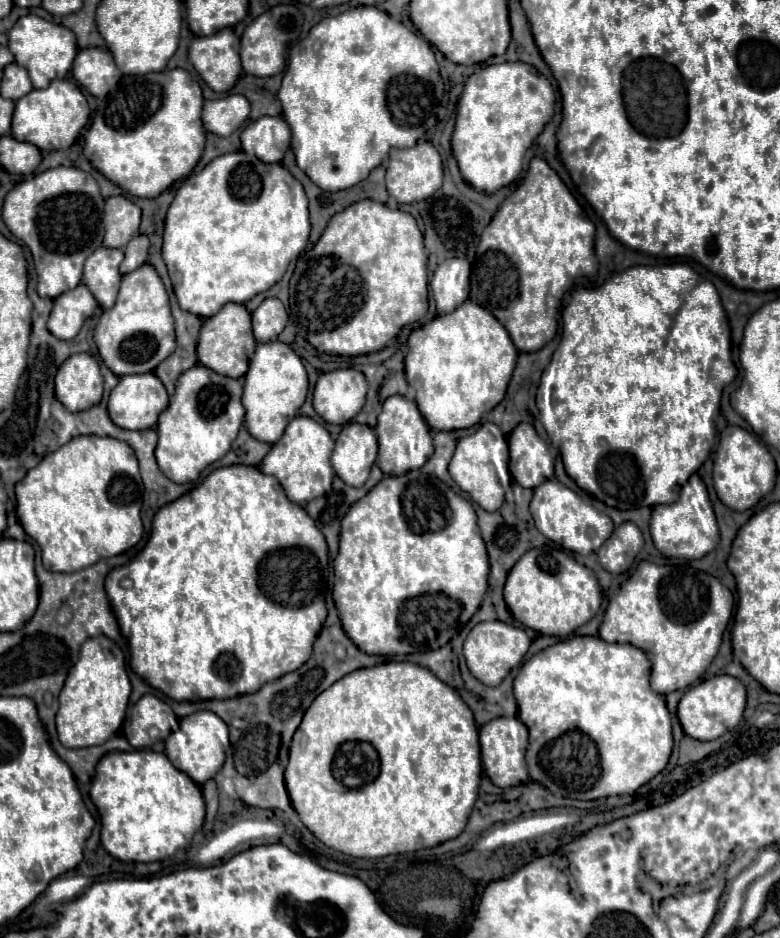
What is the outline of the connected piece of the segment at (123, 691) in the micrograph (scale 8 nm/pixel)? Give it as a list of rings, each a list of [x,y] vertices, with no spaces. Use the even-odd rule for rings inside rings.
[[[106,636],[88,638],[82,644],[78,662],[70,668],[64,688],[58,696],[60,708],[56,712],[56,728],[62,746],[66,748],[86,748],[104,744],[122,726],[128,698],[130,698],[130,678],[124,666],[122,650]]]

